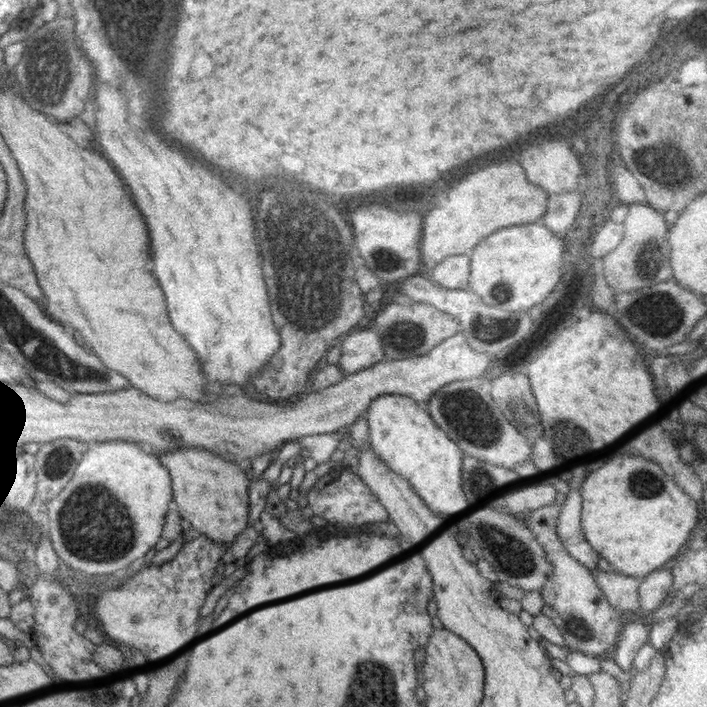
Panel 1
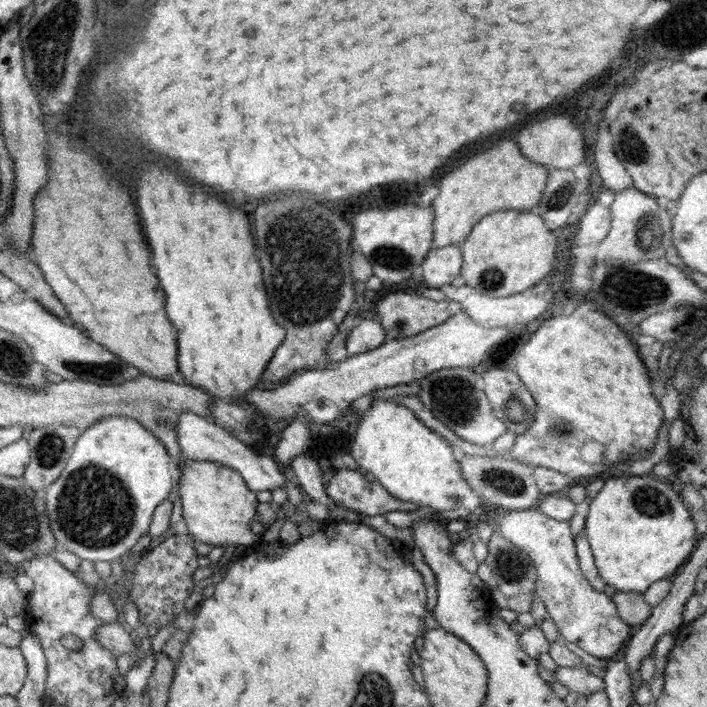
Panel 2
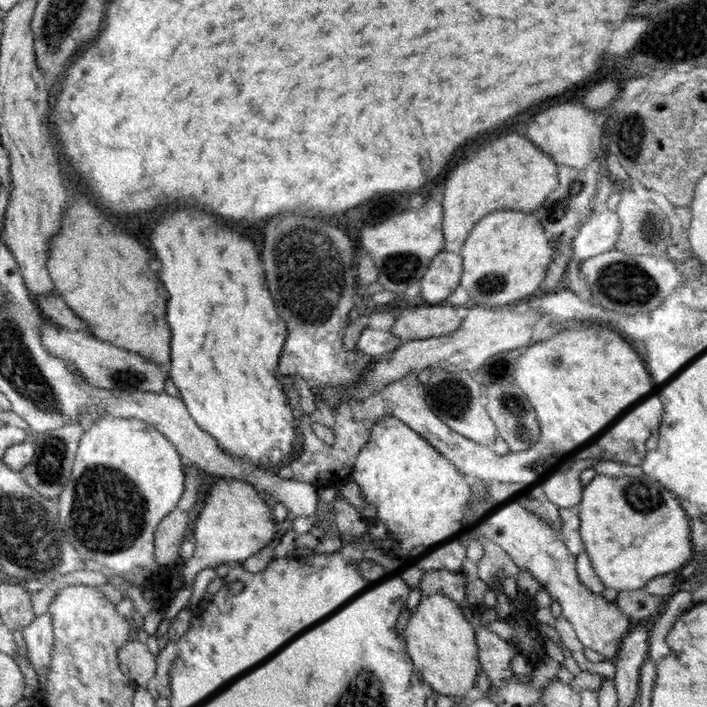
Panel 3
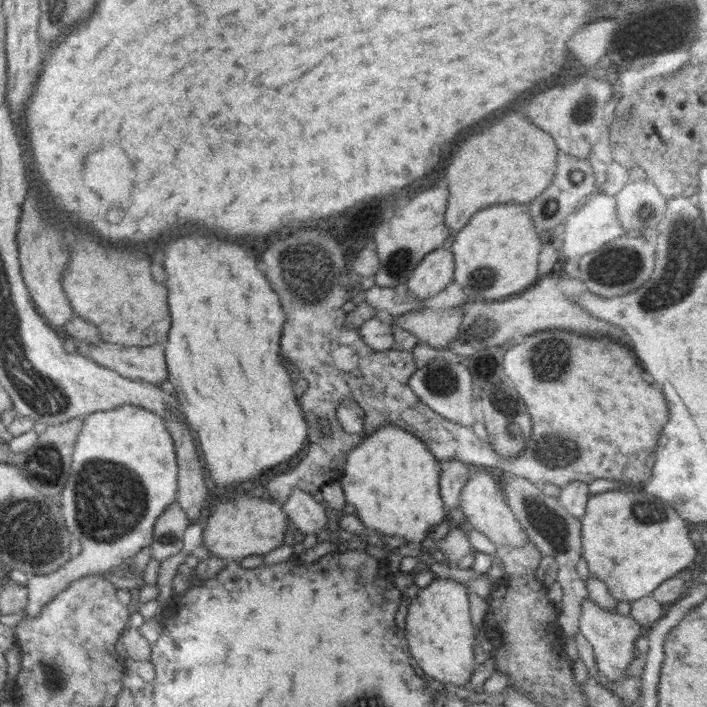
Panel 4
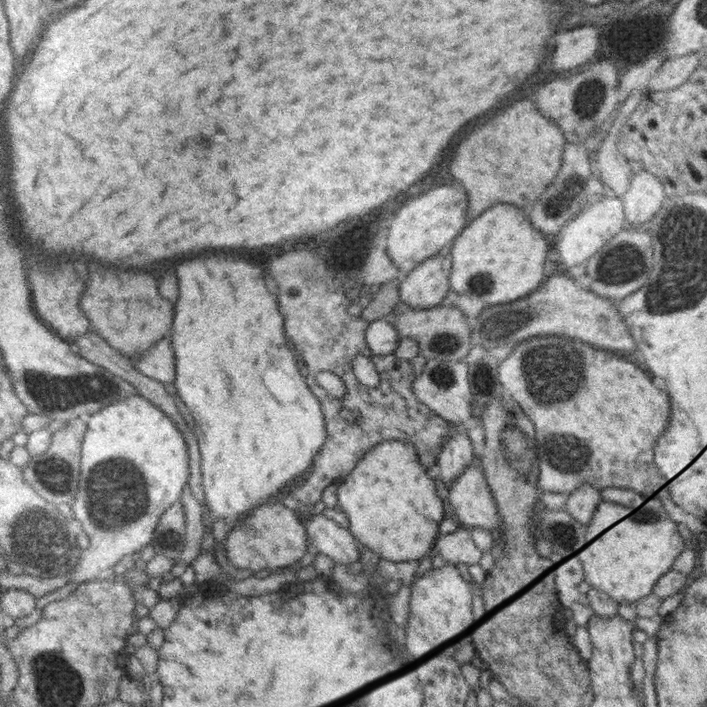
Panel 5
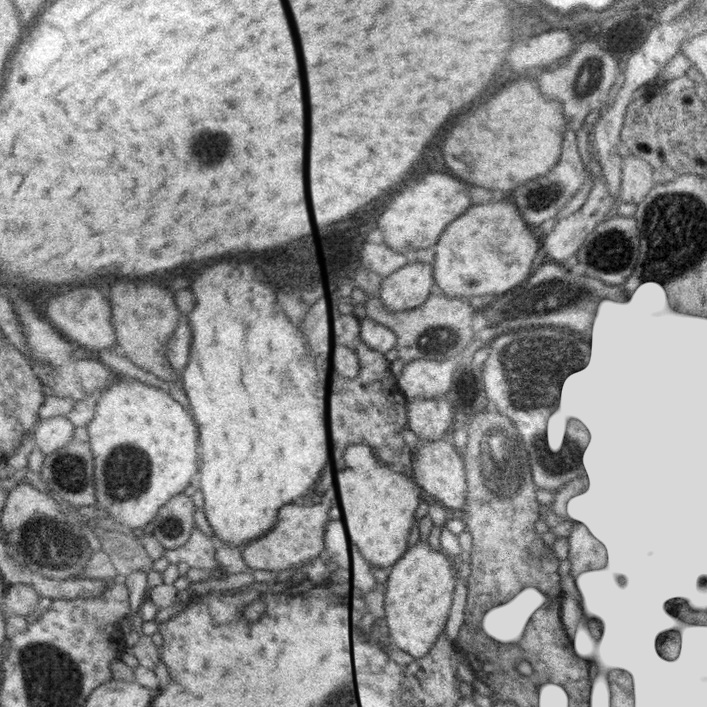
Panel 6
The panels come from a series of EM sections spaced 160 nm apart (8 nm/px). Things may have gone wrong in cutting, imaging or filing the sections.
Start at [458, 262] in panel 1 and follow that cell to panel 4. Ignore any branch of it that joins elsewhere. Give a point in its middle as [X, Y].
[437, 270]

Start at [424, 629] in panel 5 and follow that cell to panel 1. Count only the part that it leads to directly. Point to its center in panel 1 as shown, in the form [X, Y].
[455, 675]

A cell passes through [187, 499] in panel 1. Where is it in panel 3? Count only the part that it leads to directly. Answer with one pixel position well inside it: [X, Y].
[234, 522]

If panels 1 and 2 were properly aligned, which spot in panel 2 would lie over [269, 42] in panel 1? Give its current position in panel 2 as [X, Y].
[267, 38]

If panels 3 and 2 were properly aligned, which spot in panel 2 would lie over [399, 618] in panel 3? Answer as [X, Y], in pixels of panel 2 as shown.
[407, 629]

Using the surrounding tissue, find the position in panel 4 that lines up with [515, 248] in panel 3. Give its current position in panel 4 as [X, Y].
[511, 243]

